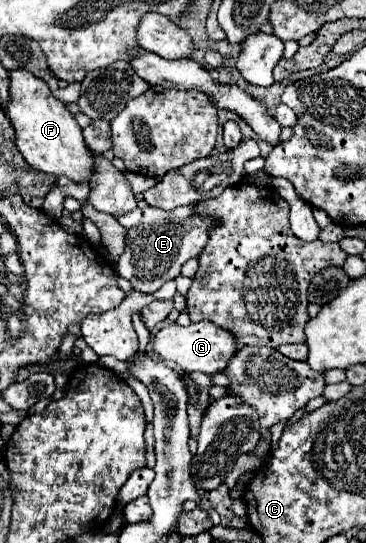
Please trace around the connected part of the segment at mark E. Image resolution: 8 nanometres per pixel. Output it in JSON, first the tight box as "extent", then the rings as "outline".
{"extent":[117,206,215,294],"outline":[[[147,206],[143,210],[143,220],[127,230],[125,252],[117,262],[117,274],[127,278],[135,290],[151,294],[159,290],[167,280],[179,276],[181,266],[197,258],[209,240],[209,226],[215,222],[209,218],[197,218],[193,206],[181,206],[177,210],[155,210]]]}

